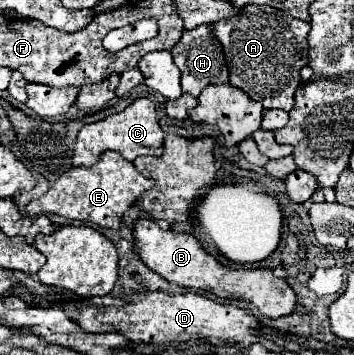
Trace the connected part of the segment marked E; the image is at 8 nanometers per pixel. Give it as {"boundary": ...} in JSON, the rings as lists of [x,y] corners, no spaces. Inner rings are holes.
{"boundary":[[[104,152],[100,162],[92,168],[70,168],[64,172],[56,184],[38,200],[32,200],[26,210],[28,216],[36,218],[40,214],[58,214],[68,220],[92,222],[102,228],[118,230],[124,212],[136,202],[136,198],[154,188],[154,180],[142,176],[134,164],[126,162],[118,152]]]}

